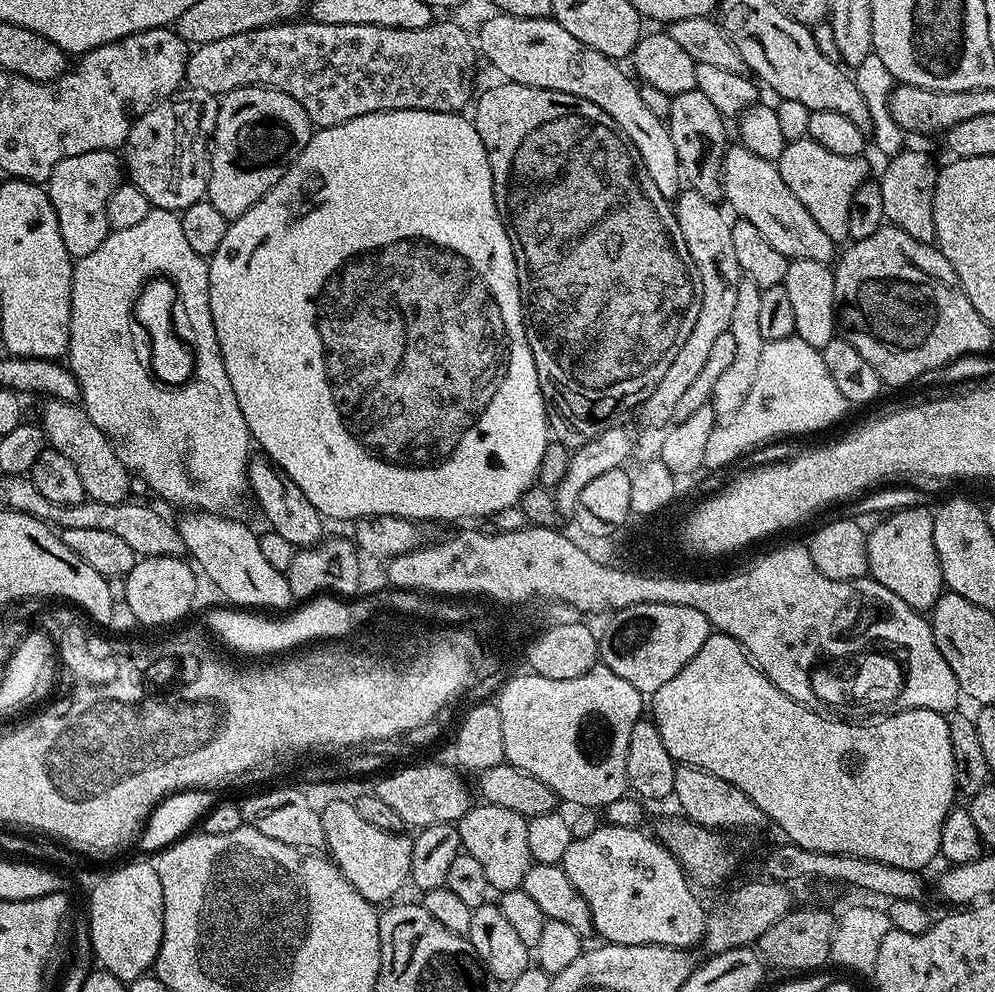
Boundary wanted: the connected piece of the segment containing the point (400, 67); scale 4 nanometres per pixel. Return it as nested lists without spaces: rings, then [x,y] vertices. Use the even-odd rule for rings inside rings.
[[[285,22],[283,24],[272,24],[269,28],[259,28],[250,30],[246,34],[234,34],[231,38],[221,38],[218,42],[206,42],[193,47],[188,53],[186,70],[184,71],[184,84],[194,90],[206,90],[212,96],[223,97],[225,92],[233,92],[236,88],[276,88],[279,92],[290,94],[294,102],[306,110],[306,114],[311,118],[313,125],[317,129],[338,126],[342,122],[350,122],[350,118],[358,118],[366,114],[375,112],[393,112],[394,110],[430,110],[431,112],[455,112],[459,113],[464,107],[469,107],[473,99],[474,92],[468,89],[468,71],[476,64],[478,52],[474,47],[474,40],[468,37],[468,32],[460,24],[439,24],[433,22],[427,28],[387,28],[386,26],[366,26],[365,24],[317,24],[307,22]]]

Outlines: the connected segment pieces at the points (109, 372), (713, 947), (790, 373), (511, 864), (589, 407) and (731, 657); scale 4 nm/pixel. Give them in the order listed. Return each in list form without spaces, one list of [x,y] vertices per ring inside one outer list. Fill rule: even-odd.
[[[153,208],[142,222],[126,230],[109,231],[102,246],[98,246],[98,250],[75,261],[72,270],[72,309],[66,364],[72,369],[80,384],[80,400],[86,414],[90,414],[90,422],[94,422],[98,430],[102,430],[112,439],[113,444],[116,445],[116,452],[122,458],[129,473],[140,472],[141,478],[162,499],[169,500],[172,504],[181,504],[181,509],[184,510],[228,514],[239,502],[240,495],[249,491],[248,462],[253,451],[251,448],[254,448],[254,441],[252,435],[248,433],[246,418],[242,418],[242,410],[238,406],[234,386],[230,386],[230,378],[226,374],[226,366],[218,346],[208,301],[208,260],[196,254],[193,247],[186,242],[182,222],[175,211]]]
[[[767,878],[759,879],[752,880],[749,884],[738,885],[729,896],[722,897],[713,908],[707,909],[702,941],[705,953],[715,954],[731,948],[746,948],[755,945],[760,935],[770,930],[770,926],[774,926],[778,918],[792,911],[794,901],[792,901],[793,885],[791,883]]]
[[[793,334],[782,338],[781,340],[769,340],[764,345],[762,350],[762,358],[758,358],[758,372],[754,374],[754,384],[750,386],[750,392],[746,394],[746,398],[738,410],[727,417],[725,428],[716,426],[710,434],[710,439],[706,442],[706,458],[704,459],[704,468],[708,470],[718,470],[714,468],[724,468],[731,460],[736,460],[740,455],[751,453],[753,450],[760,448],[761,445],[766,445],[769,442],[775,441],[777,438],[792,438],[795,432],[816,432],[819,428],[828,428],[835,420],[840,420],[844,416],[844,411],[849,411],[850,406],[842,398],[841,392],[838,391],[838,386],[834,386],[834,378],[830,378],[830,370],[826,370],[826,362],[824,361],[824,353],[821,349],[810,346],[806,342],[802,342],[800,337]]]
[[[487,802],[469,808],[467,814],[458,821],[461,849],[482,865],[489,889],[501,893],[523,885],[526,870],[530,870],[534,863],[526,838],[527,825],[528,820],[514,814],[514,810],[506,810],[506,806]]]
[[[499,83],[493,88],[486,89],[481,96],[479,93],[475,97],[474,123],[490,162],[496,205],[508,235],[512,238],[512,249],[520,279],[520,295],[526,309],[528,345],[534,354],[534,366],[538,370],[538,382],[547,407],[555,413],[551,417],[550,428],[557,441],[563,441],[567,449],[575,450],[580,447],[582,441],[593,440],[599,432],[604,431],[605,422],[608,421],[603,422],[603,420],[608,420],[611,416],[634,407],[635,404],[636,407],[643,405],[654,390],[654,386],[662,382],[662,374],[666,374],[666,366],[674,362],[674,354],[678,354],[678,346],[686,342],[686,334],[690,334],[690,330],[694,330],[694,322],[698,322],[700,275],[694,258],[690,258],[686,238],[682,238],[682,230],[676,221],[673,205],[656,189],[650,174],[646,174],[646,166],[642,166],[642,158],[638,150],[630,142],[630,138],[620,131],[614,118],[606,114],[606,110],[574,94],[525,84]]]
[[[713,631],[713,632],[712,632],[712,633],[711,633],[711,634],[710,634],[710,635],[709,635],[709,636],[708,636],[708,637],[707,637],[707,638],[706,638],[706,642],[702,642],[702,650],[698,650],[698,654],[694,654],[694,658],[690,658],[690,662],[689,662],[689,663],[688,663],[688,665],[686,665],[686,666],[685,666],[685,668],[683,668],[683,669],[682,669],[682,670],[678,670],[678,674],[674,674],[674,678],[670,678],[670,682],[666,682],[666,686],[662,686],[662,687],[661,687],[661,688],[659,688],[659,689],[658,689],[658,691],[657,691],[657,692],[653,692],[653,693],[651,693],[651,696],[650,696],[650,716],[651,716],[651,719],[653,719],[653,720],[655,720],[655,722],[656,722],[656,725],[657,725],[657,726],[658,726],[658,734],[662,734],[662,743],[664,743],[664,744],[665,744],[665,745],[666,745],[666,750],[670,750],[670,754],[671,754],[671,755],[672,755],[672,759],[673,759],[673,760],[675,760],[675,761],[677,761],[677,762],[679,762],[679,763],[681,763],[681,764],[693,764],[693,765],[694,765],[694,766],[698,766],[698,767],[699,767],[699,768],[701,768],[701,769],[702,769],[702,770],[706,770],[706,771],[707,771],[707,772],[709,772],[709,773],[710,773],[710,774],[718,774],[718,778],[726,778],[726,782],[730,782],[730,783],[731,783],[731,784],[733,784],[733,785],[734,785],[734,786],[738,786],[738,790],[742,790],[742,794],[746,794],[746,795],[747,795],[747,796],[748,796],[748,797],[750,797],[750,798],[751,798],[751,800],[753,800],[753,801],[754,801],[754,802],[755,802],[755,804],[756,804],[756,805],[758,805],[758,806],[759,806],[759,808],[761,808],[761,809],[762,809],[762,810],[763,810],[763,811],[764,811],[764,814],[765,814],[765,817],[767,817],[767,819],[768,819],[768,820],[769,820],[769,821],[771,821],[771,823],[772,823],[772,820],[773,820],[773,822],[774,822],[774,823],[776,823],[776,824],[777,824],[777,826],[778,826],[778,827],[780,827],[780,828],[781,828],[781,830],[782,830],[782,831],[784,831],[784,832],[785,832],[785,834],[786,834],[786,835],[788,835],[788,836],[785,836],[785,837],[787,837],[787,839],[788,839],[788,840],[789,840],[789,841],[791,841],[791,843],[794,843],[794,844],[797,844],[797,845],[798,845],[798,846],[802,846],[802,847],[803,847],[803,848],[805,848],[805,849],[806,849],[806,850],[818,850],[818,851],[819,851],[819,852],[833,852],[833,853],[834,853],[834,854],[854,854],[854,855],[855,855],[855,856],[861,856],[861,857],[862,857],[862,858],[866,858],[866,859],[867,859],[867,860],[877,860],[877,861],[878,861],[878,862],[886,862],[886,863],[887,863],[887,864],[889,864],[889,865],[890,865],[890,866],[894,866],[894,867],[895,867],[895,868],[911,868],[911,869],[913,869],[913,870],[924,870],[924,867],[926,867],[926,866],[927,866],[927,864],[928,864],[928,863],[930,863],[930,862],[931,862],[931,860],[932,860],[932,859],[934,859],[934,858],[935,858],[935,859],[937,859],[937,856],[938,856],[938,853],[939,853],[939,850],[940,850],[940,835],[941,835],[941,834],[942,834],[942,826],[943,826],[943,825],[944,825],[944,823],[945,823],[945,822],[946,822],[946,818],[947,818],[947,817],[948,817],[948,813],[949,813],[949,812],[951,812],[951,811],[952,811],[952,809],[953,809],[953,807],[954,807],[954,805],[955,805],[955,804],[956,804],[956,803],[957,803],[957,800],[956,800],[956,796],[957,796],[957,797],[958,797],[958,789],[957,789],[957,787],[956,787],[956,775],[955,775],[955,774],[954,774],[954,750],[950,750],[950,730],[949,730],[949,729],[948,729],[948,716],[947,716],[947,715],[945,715],[945,713],[943,713],[943,712],[935,712],[935,711],[934,711],[934,710],[922,710],[922,709],[921,709],[921,708],[906,708],[906,709],[903,709],[903,710],[896,710],[896,713],[894,713],[894,714],[893,714],[893,716],[888,716],[888,717],[886,717],[886,718],[885,718],[885,720],[876,720],[876,721],[874,721],[874,722],[873,722],[873,724],[868,724],[868,725],[864,725],[864,724],[860,724],[860,723],[864,723],[864,722],[849,722],[849,721],[847,721],[847,720],[845,720],[845,719],[843,719],[843,718],[833,718],[833,717],[830,717],[830,716],[826,716],[826,715],[824,715],[824,713],[823,713],[823,712],[815,712],[815,710],[814,710],[814,709],[812,709],[812,708],[807,708],[807,707],[806,707],[806,705],[805,705],[805,704],[799,704],[799,703],[798,703],[798,702],[794,702],[794,698],[790,698],[790,697],[789,697],[789,696],[787,696],[787,695],[786,695],[786,694],[782,694],[782,690],[778,690],[778,686],[774,686],[774,682],[770,682],[770,678],[766,678],[766,677],[765,677],[765,676],[764,676],[764,673],[763,673],[763,672],[761,672],[761,671],[760,671],[760,669],[759,669],[759,668],[757,668],[757,667],[756,667],[756,665],[755,665],[755,664],[753,664],[753,663],[752,663],[752,661],[751,661],[751,659],[750,659],[750,657],[749,657],[749,655],[748,655],[748,653],[747,653],[747,652],[745,652],[745,650],[744,650],[744,647],[743,647],[743,646],[741,646],[741,645],[740,645],[740,643],[739,643],[739,642],[738,642],[738,641],[737,641],[737,640],[735,640],[735,639],[734,639],[734,638],[730,638],[730,637],[729,637],[729,636],[727,636],[727,635],[726,635],[726,634],[725,634],[725,633],[724,633],[724,632],[717,632],[717,631]]]

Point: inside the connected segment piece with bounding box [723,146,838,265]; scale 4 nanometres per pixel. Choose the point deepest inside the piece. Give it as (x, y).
(753, 186)

